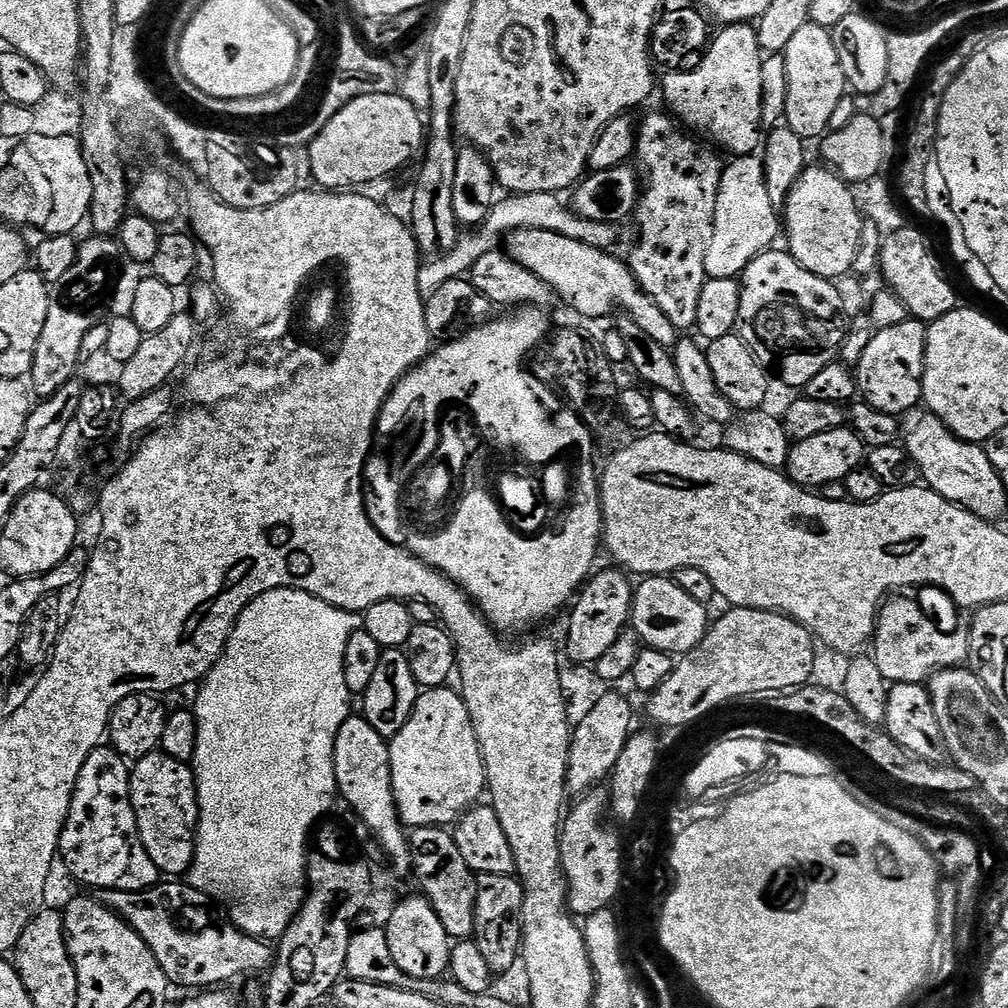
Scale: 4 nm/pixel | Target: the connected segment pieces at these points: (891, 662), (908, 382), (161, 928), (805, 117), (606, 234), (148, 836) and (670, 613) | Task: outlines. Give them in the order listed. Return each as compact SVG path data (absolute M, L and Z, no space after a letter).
M896 594L884 601L876 617L876 631L870 641L876 649L871 649L870 655L889 685L924 684L932 673L963 665L969 659L968 633L969 629L964 626L954 633L942 633L923 614L916 598Z
M909 318L898 322L898 326L881 328L870 338L870 346L862 353L862 358L854 365L856 374L856 387L865 404L869 404L874 410L882 414L894 417L903 417L903 412L911 410L915 404L919 405L924 399L924 354L926 352L926 334L928 329L925 321Z
M161 882L156 887L141 892L98 888L94 895L102 906L109 908L115 916L121 916L142 938L142 942L150 946L154 958L158 958L162 970L173 985L181 984L184 988L192 988L188 990L212 990L217 986L228 986L231 980L236 980L239 976L267 973L274 964L274 948L271 943L247 936L227 919L219 920L208 909L209 897L187 882Z
M806 23L795 31L794 38L790 39L782 55L786 62L786 127L806 142L819 141L828 132L830 118L838 102L842 102L849 91L832 33L817 24Z
M554 192L505 195L503 199L492 205L492 213L484 219L483 224L475 230L468 230L457 235L454 246L449 252L421 263L418 270L418 290L427 298L430 294L434 294L434 290L438 290L438 286L442 286L442 282L467 277L472 271L474 262L482 258L482 254L497 251L500 239L503 239L509 231L523 228L553 231L555 234L562 234L566 238L585 243L586 246L605 250L615 249L615 244L620 240L619 234L616 233L618 230L616 224L584 220L583 217L576 215L567 203L564 205L560 200L563 199Z
M154 751L131 765L128 778L130 798L136 811L138 834L142 838L142 846L146 846L146 854L158 866L165 877L183 877L192 868L196 853L196 825L200 822L200 803L196 793L195 771L185 761L170 758L162 751Z
M649 576L635 585L632 594L631 627L647 647L657 648L669 654L683 654L698 646L708 632L709 609L694 602L686 590L676 585L675 579Z

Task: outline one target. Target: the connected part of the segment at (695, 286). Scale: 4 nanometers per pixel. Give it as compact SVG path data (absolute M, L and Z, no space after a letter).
M661 111L650 113L638 124L634 160L642 169L642 191L634 221L640 227L640 237L632 253L626 256L626 263L642 291L661 307L662 313L666 314L677 332L688 334L696 327L698 294L702 294L706 279L706 249L710 247L710 234L714 234L714 206L718 202L722 160L706 145L699 144L692 137L695 135L685 131L667 111Z

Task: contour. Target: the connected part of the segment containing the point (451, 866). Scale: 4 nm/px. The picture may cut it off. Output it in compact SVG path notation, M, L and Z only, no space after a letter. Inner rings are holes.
M447 827L414 828L410 832L410 856L416 860L423 895L434 906L438 922L453 941L467 940L476 931L476 881L477 873L466 866L466 858L458 851L455 835Z

